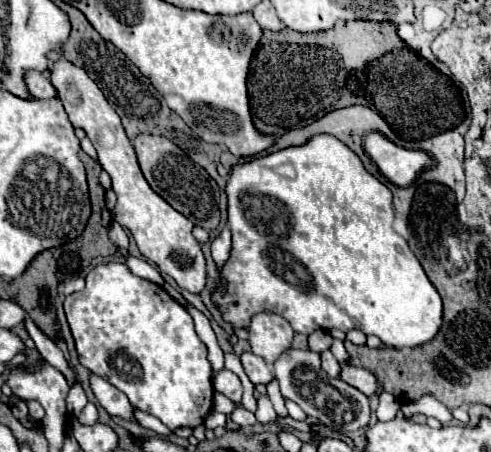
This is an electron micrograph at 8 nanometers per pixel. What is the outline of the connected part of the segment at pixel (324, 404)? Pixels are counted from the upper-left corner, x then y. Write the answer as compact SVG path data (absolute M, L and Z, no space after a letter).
M287 349L275 361L273 375L279 381L283 399L295 401L309 417L317 419L325 427L347 433L347 431L357 431L357 429L363 429L369 425L371 407L369 407L367 395L363 395L361 391L353 391L353 387L343 383L341 379L327 377L327 373L323 373L323 369L321 369L321 361L319 361L317 353L313 353L309 349L305 349L305 351Z

